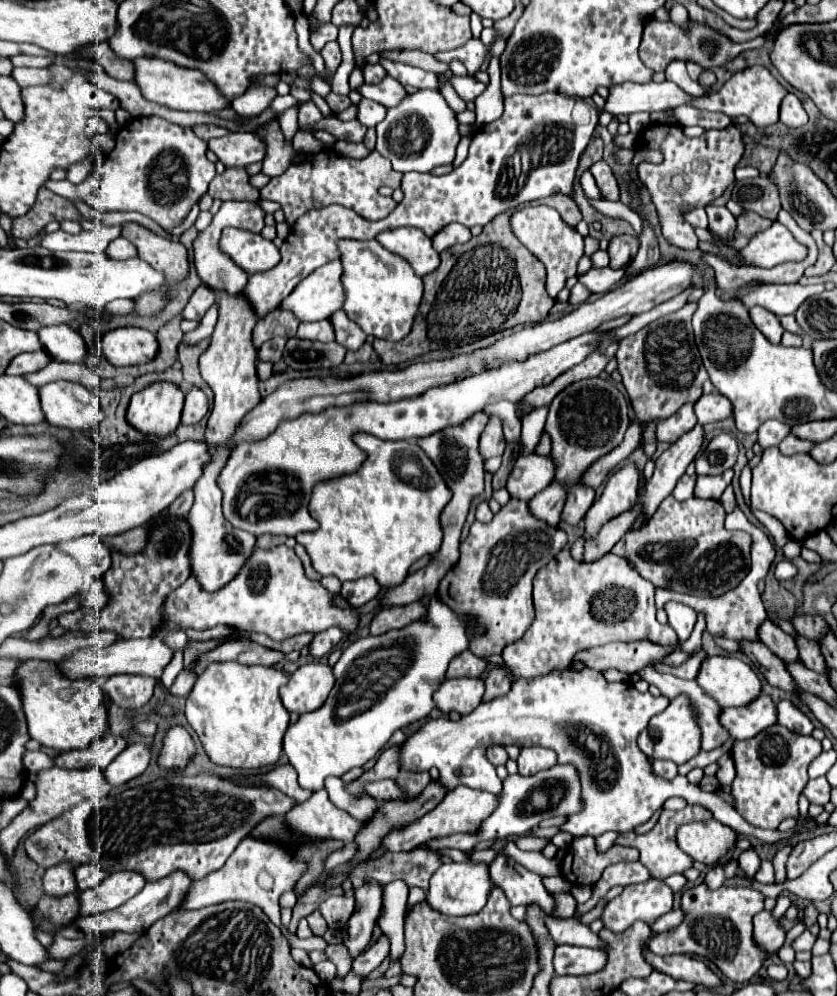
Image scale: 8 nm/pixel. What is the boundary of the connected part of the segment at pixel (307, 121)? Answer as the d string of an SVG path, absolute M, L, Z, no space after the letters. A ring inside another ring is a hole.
M312 101L300 105L300 113L298 113L298 123L300 125L314 125L314 123L318 123L322 119L324 119L322 111Z

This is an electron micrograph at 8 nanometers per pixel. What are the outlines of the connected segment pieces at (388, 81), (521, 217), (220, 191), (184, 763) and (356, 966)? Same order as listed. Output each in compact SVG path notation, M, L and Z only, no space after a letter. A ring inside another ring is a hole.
M390 75L378 85L366 85L364 83L362 87L358 87L358 93L362 93L362 97L372 99L372 101L384 105L384 107L394 107L402 99L406 99L406 95L410 95L410 93L406 93L406 87Z
M526 205L522 209L516 209L510 217L512 231L516 239L546 267L546 291L554 299L560 289L564 289L564 281L568 277L574 277L577 273L577 265L580 257L584 255L583 237L561 219L555 209L546 205Z
M226 169L222 175L216 175L216 179L210 183L208 189L212 199L222 201L258 201L258 189L250 187L248 175L244 169Z
M172 725L162 739L158 765L164 769L186 769L194 755L196 745L190 733L182 725Z
M380 937L366 953L358 955L358 959L354 959L352 963L352 971L360 977L360 979L366 979L374 969L378 969L378 965L388 957L388 951L390 951L390 945L388 945L388 939L386 937Z

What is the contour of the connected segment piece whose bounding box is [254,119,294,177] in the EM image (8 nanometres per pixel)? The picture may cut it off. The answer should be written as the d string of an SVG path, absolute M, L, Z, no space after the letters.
M274 119L274 123L270 123L270 127L260 127L258 131L254 131L254 135L258 135L266 143L266 159L262 161L262 173L268 177L282 175L288 169L288 165L292 163L294 147L284 137L278 119Z

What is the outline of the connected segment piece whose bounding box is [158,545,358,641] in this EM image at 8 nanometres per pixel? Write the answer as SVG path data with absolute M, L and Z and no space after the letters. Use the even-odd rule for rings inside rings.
M278 545L270 551L256 549L238 577L220 591L206 593L194 577L188 577L186 583L172 591L166 597L166 603L162 603L164 617L162 623L158 623L158 633L186 629L204 631L216 625L226 625L240 631L264 633L274 641L282 641L296 633L318 633L334 625L342 627L346 633L354 631L358 617L352 611L332 607L330 599L330 591L304 575L302 563L294 549L288 549L286 545Z

